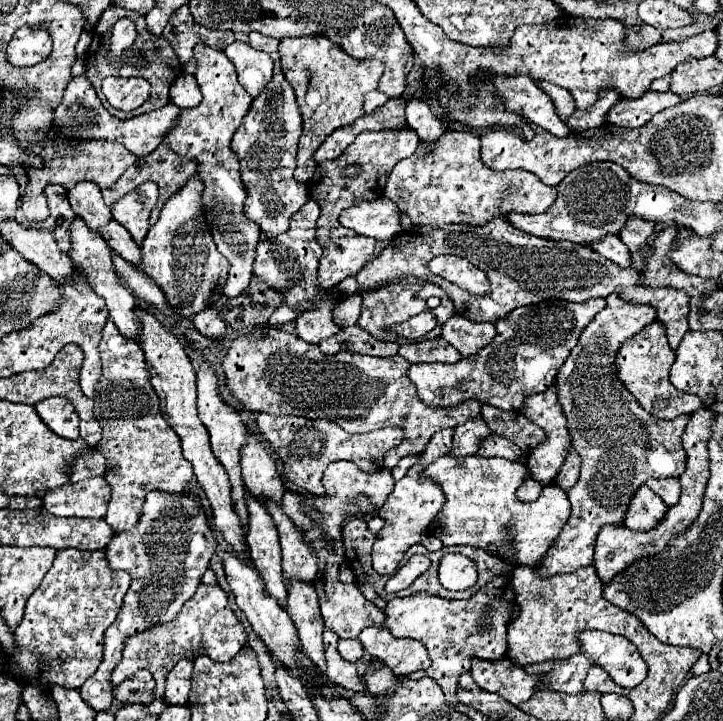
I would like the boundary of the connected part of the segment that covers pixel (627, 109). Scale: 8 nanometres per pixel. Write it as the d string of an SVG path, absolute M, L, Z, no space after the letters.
M644 92L640 98L620 98L606 114L608 124L616 124L622 128L640 128L654 114L680 104L682 98L672 92Z

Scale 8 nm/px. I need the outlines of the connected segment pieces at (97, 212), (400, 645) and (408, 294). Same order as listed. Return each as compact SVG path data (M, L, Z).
M80 182L78 186L74 186L68 192L68 202L74 214L80 216L94 232L98 232L98 228L104 226L108 218L112 218L110 208L102 200L100 188L94 186L92 182Z
M385 625L364 628L360 642L372 658L380 658L396 676L406 676L430 666L428 652L418 640L394 638Z
M412 276L400 278L400 282L390 282L388 286L378 286L376 290L368 290L368 294L362 294L362 314L360 314L358 326L360 326L362 330L366 330L368 334L372 334L372 338L376 338L376 340L380 340L380 338L390 338L390 342L404 344L404 342L408 342L408 340L396 336L396 334L388 334L388 332L384 332L382 328L392 326L392 324L398 324L398 322L404 322L404 320L416 316L418 312L426 310L426 302L424 302L424 308L422 308L422 300L428 300L430 296L440 296L442 304L432 310L432 314L438 318L438 326L436 326L428 336L424 336L424 338L438 338L440 332L442 332L442 324L444 324L450 316L456 314L456 310L454 310L454 306L452 306L452 300L448 298L448 294L446 294L440 286L430 284L430 282L424 282L424 280L420 280L420 278L412 278Z

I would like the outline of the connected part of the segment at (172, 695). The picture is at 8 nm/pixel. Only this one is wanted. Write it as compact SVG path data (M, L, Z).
M180 660L166 678L166 696L168 704L188 704L188 690L190 690L190 680L192 680L192 660Z

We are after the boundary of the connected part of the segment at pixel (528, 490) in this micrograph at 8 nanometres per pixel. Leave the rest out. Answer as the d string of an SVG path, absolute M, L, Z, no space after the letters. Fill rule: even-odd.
M526 478L516 491L516 496L520 500L536 500L540 496L540 492L542 492L542 484L532 480L532 478Z

